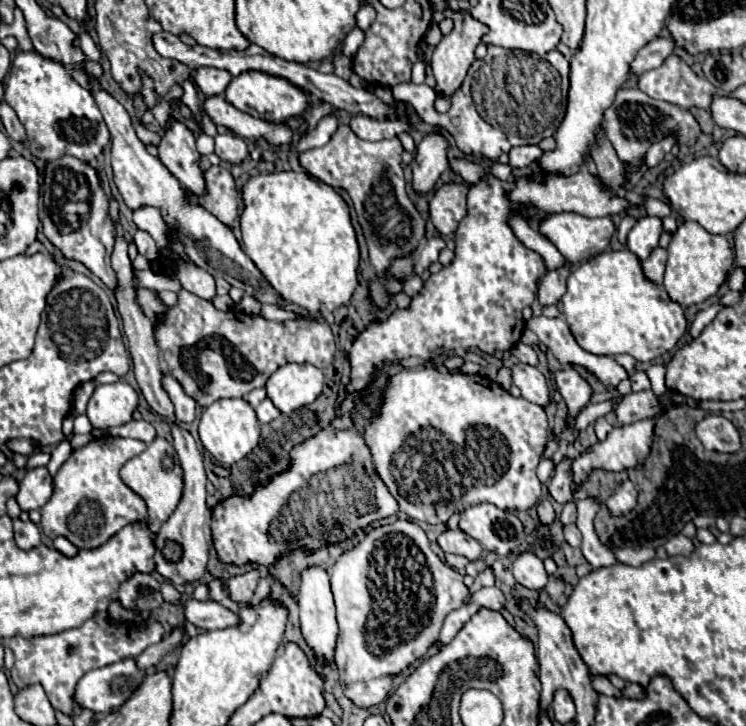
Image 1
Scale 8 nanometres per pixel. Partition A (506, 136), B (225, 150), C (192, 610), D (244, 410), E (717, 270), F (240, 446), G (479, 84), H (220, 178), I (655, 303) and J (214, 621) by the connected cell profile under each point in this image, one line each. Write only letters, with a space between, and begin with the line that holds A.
A G
B
C J
D F
E
H
I

